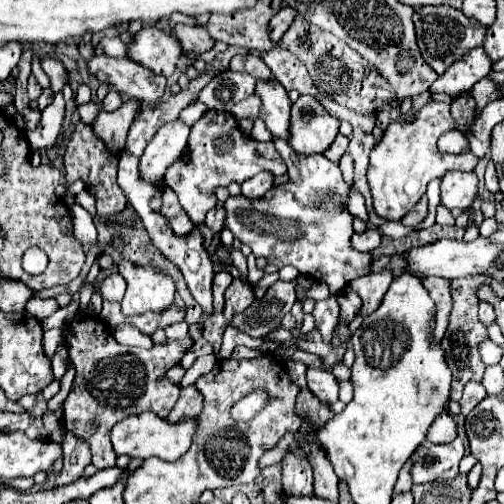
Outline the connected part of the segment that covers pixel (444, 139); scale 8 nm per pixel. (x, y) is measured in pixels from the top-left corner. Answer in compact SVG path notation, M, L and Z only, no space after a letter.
M451 129L439 137L439 151L459 155L459 153L467 151L467 149L463 149L463 143L465 143L465 133L459 129Z

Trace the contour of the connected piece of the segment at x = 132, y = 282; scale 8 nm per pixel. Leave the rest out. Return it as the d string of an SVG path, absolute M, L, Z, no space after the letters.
M125 259L119 263L119 273L127 281L127 291L121 301L125 315L165 311L173 305L175 285L169 275L155 273L151 267L131 265L131 261Z

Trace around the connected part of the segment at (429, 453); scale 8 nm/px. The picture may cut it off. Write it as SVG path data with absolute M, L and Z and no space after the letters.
M459 437L447 445L435 445L435 443L419 445L411 455L413 485L429 483L435 479L443 481L453 479L459 473L461 457L463 457L463 443Z

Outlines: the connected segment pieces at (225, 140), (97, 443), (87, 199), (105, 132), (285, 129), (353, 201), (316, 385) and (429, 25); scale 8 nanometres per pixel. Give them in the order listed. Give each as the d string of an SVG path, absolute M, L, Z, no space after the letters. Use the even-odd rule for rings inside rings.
M207 111L193 127L187 143L189 157L181 157L169 171L165 173L165 185L169 185L177 197L185 213L195 225L205 221L205 213L215 207L217 199L213 195L215 187L227 187L229 183L237 181L243 183L245 179L257 175L259 171L271 171L275 177L287 171L283 159L279 157L275 145L255 141L253 137L241 133L235 117L225 111Z
M81 315L79 321L71 323L65 335L71 363L77 367L73 389L65 399L65 429L71 429L79 439L87 439L93 453L93 465L97 469L113 467L117 455L111 445L111 429L115 423L129 415L151 411L167 417L179 399L181 387L167 379L167 369L177 365L191 345L189 341L167 341L165 345L153 345L153 349L127 347L115 341L111 329L93 315ZM97 421L95 431L89 433L87 423Z
M89 189L81 191L81 193L75 197L75 201L77 201L83 209L87 209L91 215L95 215L95 197L93 197L93 193L89 193Z
M125 101L117 111L113 113L99 113L97 119L91 123L93 133L107 145L109 153L117 155L125 149L125 139L127 139L127 131L133 123L137 111L137 103L133 101Z
M259 79L255 85L255 95L261 99L261 119L265 121L267 129L273 133L273 137L287 139L289 137L289 111L291 101L287 97L287 91L281 87L281 83L273 79Z
M351 191L351 195L347 197L347 211L351 215L359 215L359 219L367 221L367 209L365 209L365 199L359 191Z
M307 369L307 387L323 401L323 403L335 403L339 399L339 381L335 375L327 369Z
M445 5L417 7L413 21L415 21L415 29L417 29L417 43L419 43L421 55L431 65L431 69L439 75L445 73L445 69L449 65L453 65L457 59L467 55L471 49L481 47L485 43L487 29L483 25L479 25L477 21L465 17L459 9L453 9L453 7L445 7Z

